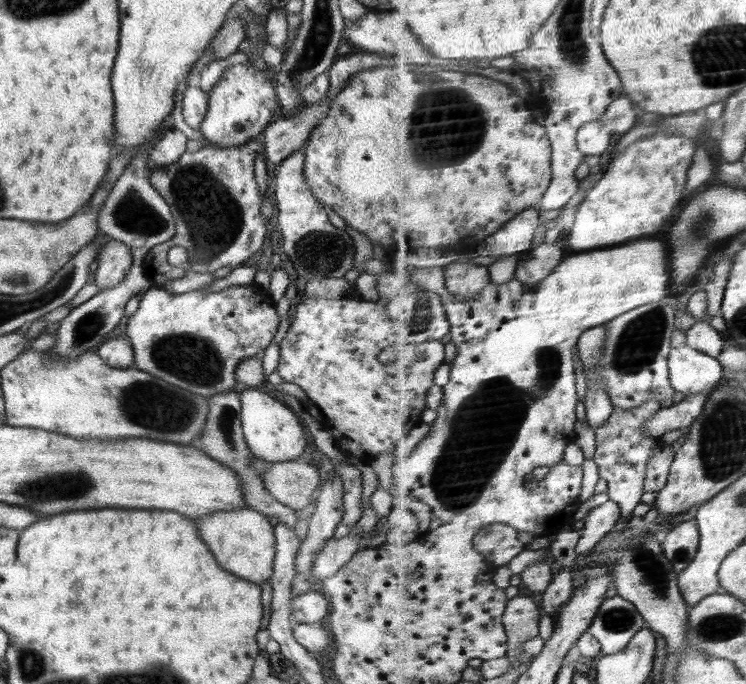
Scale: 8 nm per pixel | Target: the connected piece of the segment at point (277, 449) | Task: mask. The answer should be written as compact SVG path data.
M248 388L239 394L241 400L241 427L243 437L258 459L270 462L286 462L305 459L310 437L300 425L296 414L284 402L272 398L258 388Z

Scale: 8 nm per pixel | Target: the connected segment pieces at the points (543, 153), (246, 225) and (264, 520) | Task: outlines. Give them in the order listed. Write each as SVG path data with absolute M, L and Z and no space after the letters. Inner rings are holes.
M390 61L384 67L357 72L329 103L327 115L310 133L307 144L302 149L305 156L305 183L312 194L325 207L329 206L341 216L347 226L365 234L385 261L395 255L414 253L419 249L450 246L456 244L456 238L458 244L479 243L489 235L500 232L513 218L529 208L541 206L542 199L554 180L553 143L549 131L546 125L536 122L532 110L526 106L527 102L524 102L524 98L512 86L494 78L456 70L442 70L436 74L418 72L436 70L420 70L407 63ZM432 88L466 90L470 92L472 101L482 104L482 108L486 110L490 108L488 136L482 148L460 164L426 166L420 164L410 152L410 126L418 98Z
M252 138L238 147L204 146L194 152L185 152L176 162L162 165L149 173L151 185L169 204L176 225L174 236L170 240L153 246L145 253L143 270L154 287L162 288L171 281L184 278L186 274L184 269L174 267L167 262L167 252L173 246L186 248L189 254L189 270L202 274L213 273L227 266L230 266L234 272L240 272L244 270L244 262L261 250L266 238L266 224L260 213L264 194L261 194L254 172L255 158L257 152L261 150L263 145L259 138Z
M250 507L236 510L220 510L204 518L196 518L196 530L200 538L208 545L216 562L224 570L230 571L242 580L261 586L273 573L275 557L275 528L268 521L269 517Z

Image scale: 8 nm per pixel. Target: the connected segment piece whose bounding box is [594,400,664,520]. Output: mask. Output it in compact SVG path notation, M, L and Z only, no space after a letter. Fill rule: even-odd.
M660 400L645 402L632 410L616 407L610 420L596 430L597 450L594 460L599 467L601 478L608 482L607 493L610 499L618 502L622 508L622 520L634 516L634 510L643 504L642 496L646 494L648 464L655 450L664 443L661 438L648 436L644 427L662 409Z

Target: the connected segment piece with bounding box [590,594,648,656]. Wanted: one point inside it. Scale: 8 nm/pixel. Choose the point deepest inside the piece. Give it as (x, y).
(619, 620)

